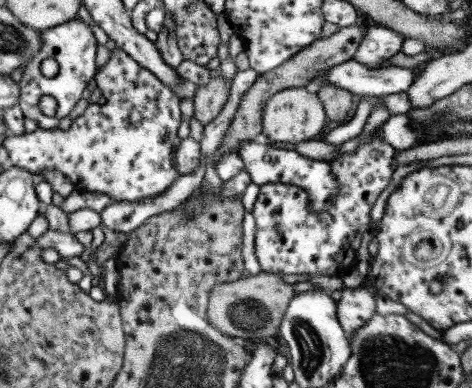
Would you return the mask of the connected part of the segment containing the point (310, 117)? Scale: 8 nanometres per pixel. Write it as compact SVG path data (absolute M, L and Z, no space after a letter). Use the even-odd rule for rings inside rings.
M292 87L282 89L280 92L274 93L262 109L262 138L266 138L272 143L292 142L292 144L298 144L298 142L313 140L314 136L318 136L322 132L324 124L326 124L326 113L322 101L320 101L317 93L310 91L310 88Z

